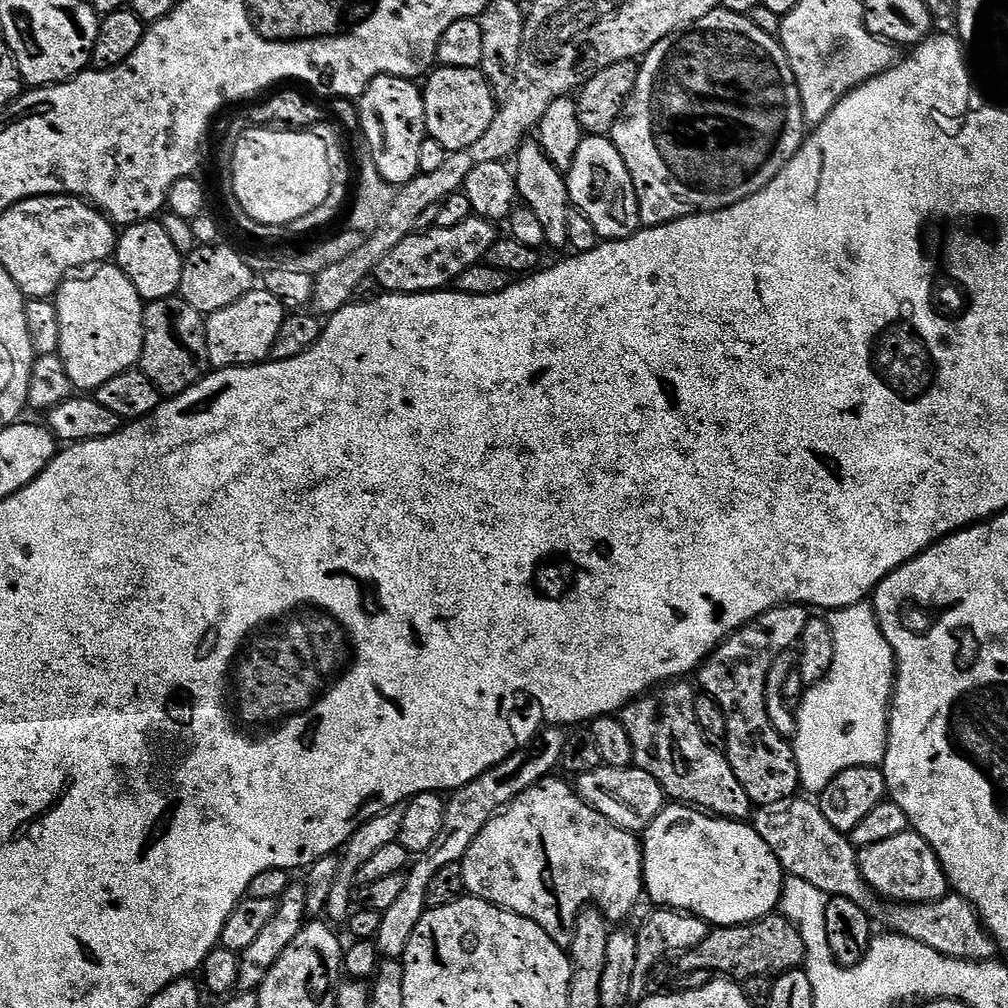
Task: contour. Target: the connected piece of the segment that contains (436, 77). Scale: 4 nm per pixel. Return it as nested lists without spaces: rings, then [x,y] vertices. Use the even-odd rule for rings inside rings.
[[[437,67],[423,81],[422,91],[427,135],[448,152],[461,152],[466,150],[466,146],[474,146],[474,142],[490,130],[490,122],[494,122],[496,117],[497,93],[493,92],[479,68]]]

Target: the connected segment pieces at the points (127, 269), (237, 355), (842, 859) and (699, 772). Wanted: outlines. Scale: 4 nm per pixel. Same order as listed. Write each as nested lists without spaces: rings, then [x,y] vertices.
[[[153,218],[143,220],[141,224],[127,225],[116,241],[114,263],[124,271],[126,278],[130,278],[134,290],[138,290],[140,299],[145,302],[169,300],[180,291],[184,257],[174,247],[174,242],[170,242],[170,234],[166,234],[159,219]]]
[[[263,290],[248,292],[238,302],[226,306],[226,310],[207,313],[206,346],[208,347],[208,363],[213,369],[246,368],[249,364],[265,363],[272,355],[274,338],[278,338],[278,330],[282,330],[282,322],[286,310],[274,294]]]
[[[793,798],[765,804],[754,812],[756,833],[774,850],[778,862],[788,876],[797,876],[810,886],[818,886],[828,897],[841,896],[850,898],[850,902],[858,902],[869,917],[877,918],[884,912],[885,901],[877,896],[876,891],[864,881],[860,873],[860,861],[857,849],[852,847],[851,839],[845,833],[834,830],[830,822],[820,813],[819,807],[808,800]]]
[[[669,682],[622,709],[626,734],[634,746],[635,767],[646,770],[664,787],[669,801],[695,806],[726,820],[747,821],[754,805],[734,774],[727,755],[706,742],[694,718],[698,692],[688,682]]]

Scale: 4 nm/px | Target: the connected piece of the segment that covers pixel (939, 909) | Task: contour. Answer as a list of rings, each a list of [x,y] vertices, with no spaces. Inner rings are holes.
[[[949,894],[932,904],[905,904],[896,906],[888,916],[888,924],[893,933],[922,942],[938,954],[946,954],[959,960],[990,960],[997,955],[996,943],[984,928],[976,908],[961,896]]]

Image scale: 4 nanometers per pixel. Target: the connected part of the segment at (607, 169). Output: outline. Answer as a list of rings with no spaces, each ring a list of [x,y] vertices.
[[[588,136],[580,143],[566,179],[573,205],[583,216],[590,218],[590,222],[594,222],[594,230],[598,230],[601,241],[625,240],[640,231],[640,207],[630,170],[626,170],[622,154],[618,154],[608,136]]]

